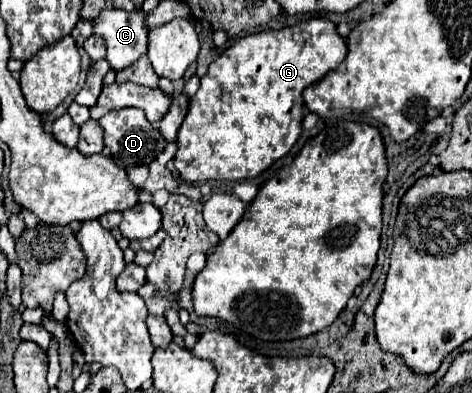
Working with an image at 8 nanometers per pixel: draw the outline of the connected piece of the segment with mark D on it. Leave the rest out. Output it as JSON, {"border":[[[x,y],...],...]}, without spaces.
{"border":[[[135,107],[111,111],[111,113],[107,113],[105,117],[99,119],[99,125],[103,129],[105,147],[111,151],[113,159],[117,159],[125,167],[151,163],[163,151],[163,147],[167,145],[167,141],[159,133],[159,129],[145,119],[145,113],[141,109],[135,109]]]}

